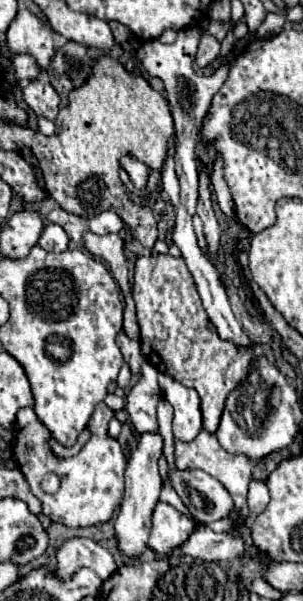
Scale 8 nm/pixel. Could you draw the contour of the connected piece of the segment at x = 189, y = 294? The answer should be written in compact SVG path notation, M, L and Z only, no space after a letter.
M151 253L149 257L137 257L135 261L135 275L133 275L133 287L131 287L131 295L135 301L135 309L137 309L137 321L139 321L139 329L141 329L141 351L145 353L145 359L160 372L169 373L175 381L183 383L185 387L191 387L199 393L201 397L201 413L203 413L203 429L207 429L209 433L215 433L219 427L219 419L221 419L221 411L225 405L227 395L251 373L257 357L265 355L269 357L269 361L275 363L275 355L271 351L271 345L251 345L245 349L237 349L237 345L233 345L231 341L225 341L217 335L217 329L213 329L213 323L209 321L197 287L193 285L193 277L189 277L189 269L183 261L183 257L171 257L167 255L159 255L159 253Z

